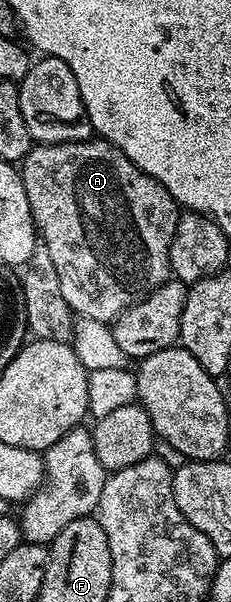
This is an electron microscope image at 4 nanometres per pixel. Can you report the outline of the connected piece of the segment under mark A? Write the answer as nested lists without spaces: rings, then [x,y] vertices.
[[[103,140],[36,144],[22,160],[20,179],[24,181],[26,200],[30,204],[30,212],[38,231],[39,241],[42,243],[42,249],[50,252],[50,260],[54,260],[54,272],[58,272],[58,284],[62,284],[62,296],[66,296],[66,304],[72,309],[73,315],[98,320],[102,324],[111,324],[131,306],[144,301],[163,282],[169,281],[170,244],[182,213],[181,207],[177,206],[175,200],[170,196],[170,192],[166,192],[166,188],[162,188],[162,184],[158,184],[158,180],[143,174],[118,147]]]

